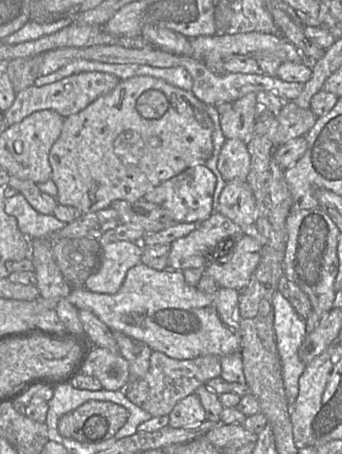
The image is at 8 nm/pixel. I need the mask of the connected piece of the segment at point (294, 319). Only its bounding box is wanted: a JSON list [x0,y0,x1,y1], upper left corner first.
[273,290,307,405]

